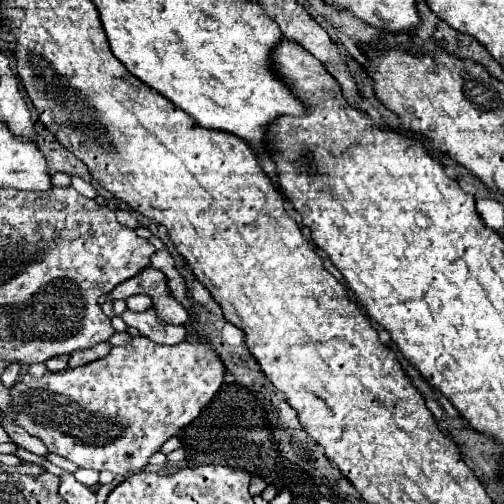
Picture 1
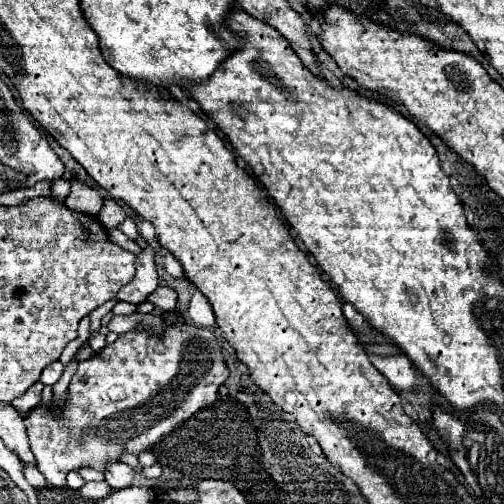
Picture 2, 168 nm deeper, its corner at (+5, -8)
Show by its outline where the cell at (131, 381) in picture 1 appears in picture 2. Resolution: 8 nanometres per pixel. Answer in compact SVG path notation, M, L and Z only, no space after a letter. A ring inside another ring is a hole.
M137 324L137 330L121 334L113 344L107 344L101 352L79 364L69 386L71 398L65 406L53 406L51 400L49 406L39 406L31 412L29 418L25 418L37 468L47 480L65 480L67 472L79 470L83 466L105 472L107 464L119 462L119 454L123 450L141 454L159 442L165 436L163 432L175 430L197 410L205 408L207 404L211 406L217 400L217 390L227 380L227 376L229 368L223 360L217 338L209 328L195 324L167 324L163 336L157 336L147 332L143 324ZM157 416L163 416L161 428L155 420Z

